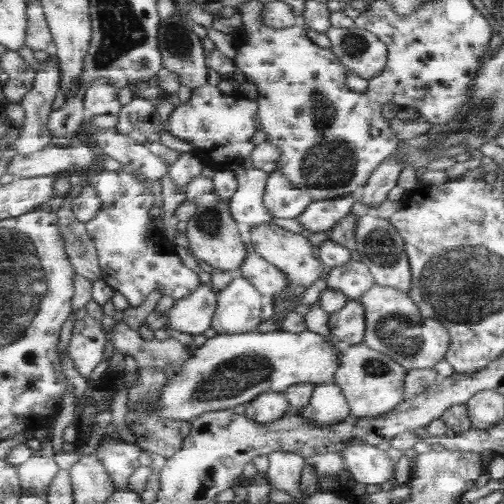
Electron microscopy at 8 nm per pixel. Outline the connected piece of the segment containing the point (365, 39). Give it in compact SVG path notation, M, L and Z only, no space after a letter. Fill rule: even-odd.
M332 26L325 34L330 39L332 44L331 50L334 51L337 58L361 79L369 81L378 77L385 70L385 66L388 64L387 43L383 42L373 32L357 26L353 28L337 28Z

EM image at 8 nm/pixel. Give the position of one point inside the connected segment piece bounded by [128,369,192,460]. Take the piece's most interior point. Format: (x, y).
(154, 434)

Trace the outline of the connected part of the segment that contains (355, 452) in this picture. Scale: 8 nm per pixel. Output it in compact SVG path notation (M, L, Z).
M349 445L342 450L342 455L351 472L351 483L383 484L396 478L396 460L375 445Z

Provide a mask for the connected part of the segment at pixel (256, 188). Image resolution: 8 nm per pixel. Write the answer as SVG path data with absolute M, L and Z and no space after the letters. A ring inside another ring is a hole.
M207 83L192 91L191 98L176 106L168 120L163 121L164 132L169 132L177 138L182 138L182 140L194 144L194 151L199 158L204 160L205 166L213 169L232 167L232 171L238 178L238 189L229 201L230 211L239 224L248 225L249 227L265 224L275 219L274 214L271 214L264 201L270 173L257 169L252 161L252 152L256 145L251 143L251 138L255 136L257 130L260 130L258 110L259 103L256 100L251 100L239 93L224 94L217 88L217 85L212 86Z

